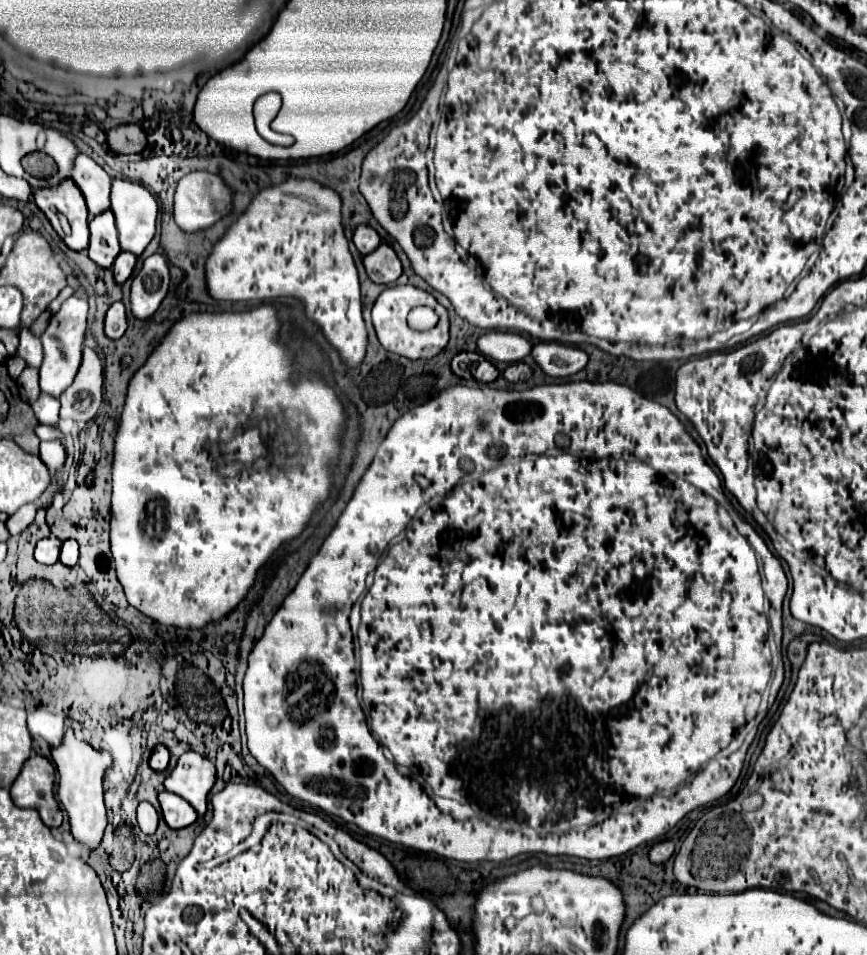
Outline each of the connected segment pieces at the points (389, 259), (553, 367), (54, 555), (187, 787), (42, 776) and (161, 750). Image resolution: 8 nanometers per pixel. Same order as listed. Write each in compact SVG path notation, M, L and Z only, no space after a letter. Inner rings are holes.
M382 243L378 249L368 253L364 257L364 263L366 263L366 273L374 283L390 285L402 275L402 263L396 251L388 243Z
M536 343L532 347L532 357L542 371L552 377L574 375L588 363L588 355L582 349L560 343Z
M54 535L52 537L46 537L42 541L38 541L36 545L36 561L44 563L44 565L52 565L58 561L58 555L60 555L60 547L62 547L62 541L56 539Z
M188 751L184 753L176 767L164 781L166 791L172 791L186 799L198 815L206 813L208 793L216 781L216 767L204 755Z
M30 755L24 763L20 775L16 777L10 793L12 801L18 807L38 809L42 821L50 829L58 829L62 825L62 811L58 801L54 799L54 767L42 755Z
M158 745L154 751L152 751L152 755L150 755L150 767L154 769L154 771L166 771L166 767L168 767L168 761L170 761L170 751L164 747L164 745Z

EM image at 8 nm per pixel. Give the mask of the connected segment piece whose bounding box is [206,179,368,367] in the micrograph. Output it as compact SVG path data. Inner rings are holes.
M288 179L282 185L262 189L208 257L206 283L214 299L262 301L276 297L298 297L306 305L306 315L322 327L326 339L340 351L348 367L356 367L364 359L368 341L362 319L360 283L342 229L340 197L316 181Z

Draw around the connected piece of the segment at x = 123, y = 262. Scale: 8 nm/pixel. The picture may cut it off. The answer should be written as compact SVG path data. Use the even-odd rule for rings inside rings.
M122 251L122 253L116 257L114 265L112 265L114 279L116 279L118 283L124 283L124 281L130 277L134 265L136 265L136 255L132 255L132 253L128 253L128 251Z

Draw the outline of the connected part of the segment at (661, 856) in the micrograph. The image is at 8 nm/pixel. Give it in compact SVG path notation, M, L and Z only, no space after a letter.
M660 841L650 849L650 861L652 863L664 863L672 857L674 853L674 843L672 841Z

